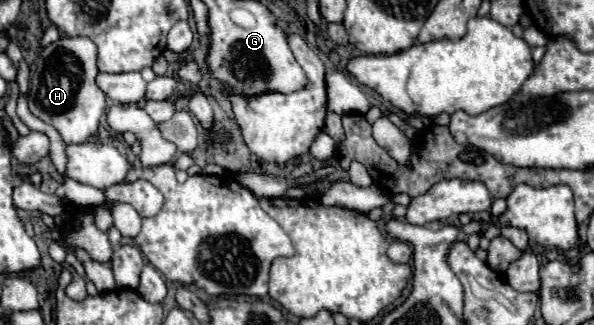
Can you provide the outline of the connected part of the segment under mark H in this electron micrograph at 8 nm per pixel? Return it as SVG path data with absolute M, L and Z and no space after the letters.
M62 37L42 49L42 61L36 61L28 107L32 115L58 129L64 143L84 143L98 131L100 117L106 111L106 95L96 85L98 47L88 37Z

